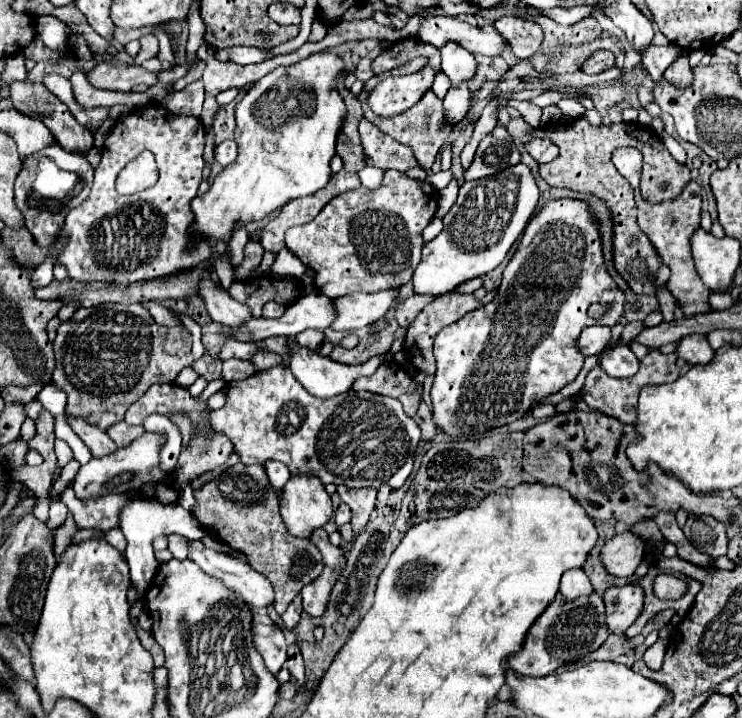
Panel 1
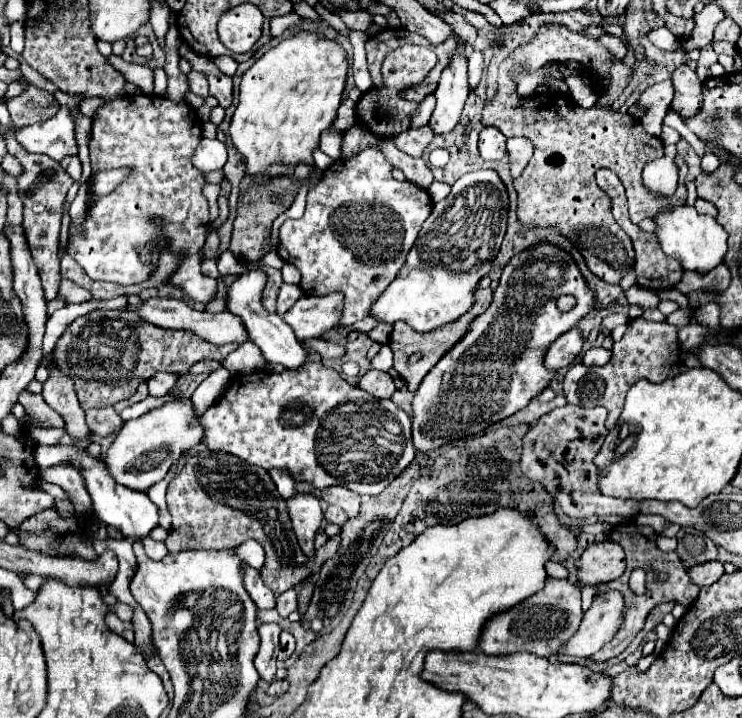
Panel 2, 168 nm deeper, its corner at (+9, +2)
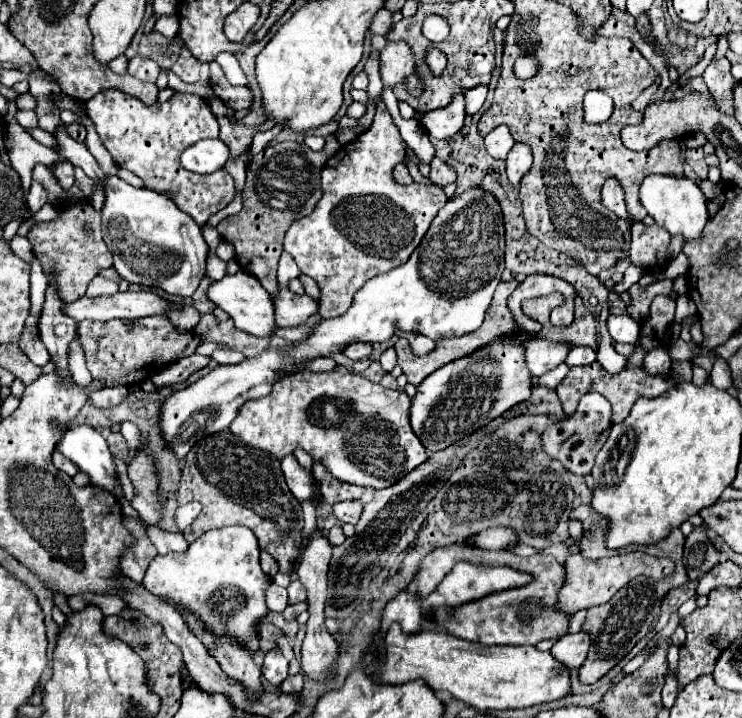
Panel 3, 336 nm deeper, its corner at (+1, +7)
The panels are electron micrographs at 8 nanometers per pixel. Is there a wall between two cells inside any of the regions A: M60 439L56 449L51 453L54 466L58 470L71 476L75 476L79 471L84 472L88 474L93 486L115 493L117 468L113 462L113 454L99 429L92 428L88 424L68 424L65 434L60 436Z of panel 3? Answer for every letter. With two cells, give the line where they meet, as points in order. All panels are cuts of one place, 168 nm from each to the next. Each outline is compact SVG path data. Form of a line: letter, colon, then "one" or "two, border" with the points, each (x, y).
A: two, border (56, 447), (68, 458), (79, 470)

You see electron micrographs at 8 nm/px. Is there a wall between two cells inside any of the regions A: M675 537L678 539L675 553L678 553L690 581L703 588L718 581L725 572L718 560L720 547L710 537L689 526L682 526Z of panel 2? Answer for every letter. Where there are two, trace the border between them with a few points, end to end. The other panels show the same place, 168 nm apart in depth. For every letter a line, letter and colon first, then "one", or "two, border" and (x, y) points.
A: two, border (717, 560), (700, 562), (687, 570)

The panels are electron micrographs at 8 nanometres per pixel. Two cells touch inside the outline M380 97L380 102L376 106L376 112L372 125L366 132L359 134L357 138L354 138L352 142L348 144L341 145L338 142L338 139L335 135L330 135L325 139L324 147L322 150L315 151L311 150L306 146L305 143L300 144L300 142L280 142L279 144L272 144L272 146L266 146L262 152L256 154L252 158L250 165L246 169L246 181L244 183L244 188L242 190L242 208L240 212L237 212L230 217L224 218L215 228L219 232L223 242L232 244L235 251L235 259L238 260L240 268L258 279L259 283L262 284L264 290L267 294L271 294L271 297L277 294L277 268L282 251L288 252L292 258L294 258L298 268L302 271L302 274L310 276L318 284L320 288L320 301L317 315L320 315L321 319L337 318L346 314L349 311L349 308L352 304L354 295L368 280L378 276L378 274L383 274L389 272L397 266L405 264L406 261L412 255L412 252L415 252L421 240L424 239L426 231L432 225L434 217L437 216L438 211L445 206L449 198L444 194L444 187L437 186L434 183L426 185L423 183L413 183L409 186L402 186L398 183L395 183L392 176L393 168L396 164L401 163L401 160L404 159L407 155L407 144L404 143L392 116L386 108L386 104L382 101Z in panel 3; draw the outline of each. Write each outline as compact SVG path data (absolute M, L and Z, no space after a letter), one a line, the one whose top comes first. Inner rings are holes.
M380 97L370 128L352 142L341 145L338 152L329 158L321 173L322 199L309 216L292 223L283 242L283 251L288 252L302 274L313 278L320 288L317 315L320 315L321 319L337 318L346 314L354 295L368 280L405 264L421 244L438 211L449 200L444 194L444 187L434 183L413 183L409 186L395 183L392 171L407 155L407 144L402 140L382 100Z
M336 134L328 136L319 151L311 150L305 143L291 141L266 146L246 169L240 212L224 218L215 227L223 242L236 249L235 259L240 268L258 279L271 297L277 294L277 268L286 234L293 222L309 216L322 199L322 170L339 148Z

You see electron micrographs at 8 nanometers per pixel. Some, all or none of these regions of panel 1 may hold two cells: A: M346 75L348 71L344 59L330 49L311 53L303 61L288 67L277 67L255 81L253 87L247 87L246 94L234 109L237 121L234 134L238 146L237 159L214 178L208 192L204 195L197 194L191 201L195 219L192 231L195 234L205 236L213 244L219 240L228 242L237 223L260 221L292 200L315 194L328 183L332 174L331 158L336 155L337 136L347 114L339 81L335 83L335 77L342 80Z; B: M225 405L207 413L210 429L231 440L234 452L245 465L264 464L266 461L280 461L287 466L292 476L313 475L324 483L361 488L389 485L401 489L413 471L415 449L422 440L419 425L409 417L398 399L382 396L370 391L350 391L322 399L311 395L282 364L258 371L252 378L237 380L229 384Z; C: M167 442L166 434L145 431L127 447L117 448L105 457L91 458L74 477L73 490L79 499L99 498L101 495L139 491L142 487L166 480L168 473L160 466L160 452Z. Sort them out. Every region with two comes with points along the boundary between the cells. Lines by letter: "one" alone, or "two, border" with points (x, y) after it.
A: one
B: one
C: one

